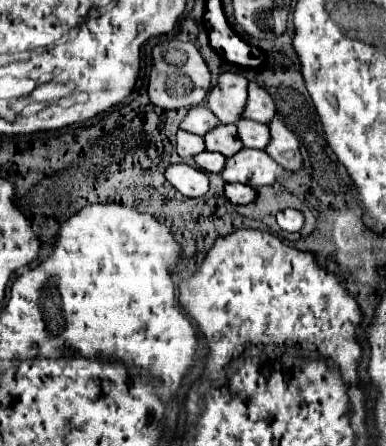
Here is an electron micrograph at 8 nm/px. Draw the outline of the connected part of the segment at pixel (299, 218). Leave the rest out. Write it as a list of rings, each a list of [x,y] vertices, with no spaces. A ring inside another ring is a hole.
[[[285,209],[277,213],[277,223],[283,231],[299,231],[303,227],[303,215],[295,209]]]

